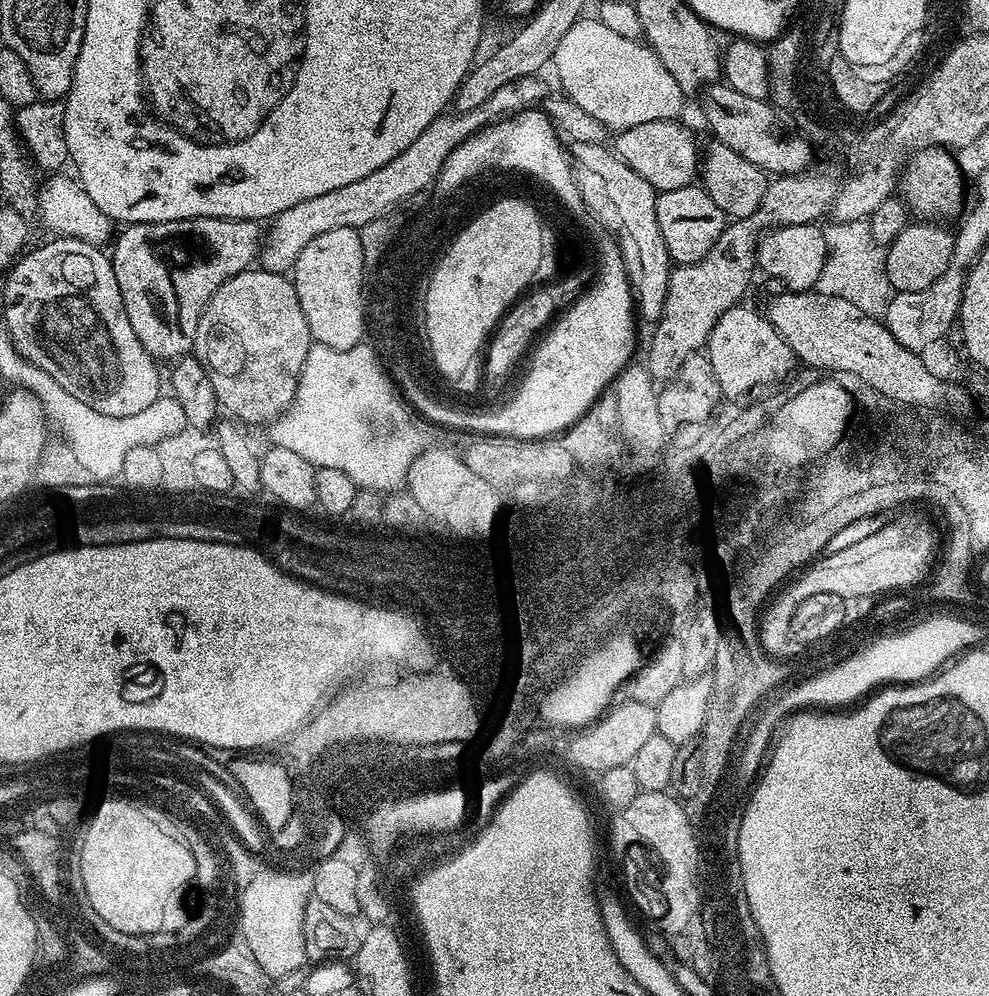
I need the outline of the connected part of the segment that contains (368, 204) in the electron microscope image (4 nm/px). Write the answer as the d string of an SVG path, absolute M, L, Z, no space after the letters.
M527 76L521 80L515 80L512 84L502 86L502 90L496 90L490 98L486 98L486 102L482 102L482 106L478 106L474 110L456 112L451 114L452 116L441 114L437 120L430 122L430 126L426 126L426 130L422 130L422 134L418 134L418 138L414 138L414 142L410 142L410 146L406 146L406 150L402 150L402 154L398 154L398 158L386 162L386 166L382 166L382 170L374 170L374 174L366 174L366 178L358 178L358 182L350 182L350 186L338 186L338 190L330 190L330 194L318 194L318 198L306 198L306 202L298 202L298 206L294 206L290 210L282 210L282 214L273 216L262 236L258 257L259 267L265 272L287 273L296 264L298 254L302 254L302 250L306 250L306 246L310 242L314 242L314 238L318 238L318 234L326 234L326 230L338 230L339 228L359 230L368 223L374 222L376 218L390 214L405 202L408 202L406 200L410 199L411 196L418 195L423 188L425 190L432 188L441 175L440 167L447 162L448 155L464 139L465 143L469 138L475 136L481 128L497 118L504 118L509 114L527 109L529 106L539 105L541 103L539 100L545 99L545 96L543 96L544 84L540 81L540 78Z

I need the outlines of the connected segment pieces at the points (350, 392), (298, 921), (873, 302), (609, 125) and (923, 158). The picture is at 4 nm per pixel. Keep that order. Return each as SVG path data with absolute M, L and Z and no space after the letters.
M361 342L345 352L339 352L325 344L313 343L312 349L306 354L296 397L283 414L271 421L271 443L277 448L302 454L302 458L306 458L306 462L310 462L316 468L333 468L342 470L342 474L350 474L352 481L361 489L381 494L396 491L392 484L403 489L405 484L400 481L400 476L407 478L404 468L410 470L415 459L412 452L418 454L422 437L417 433L416 420L408 424L414 418L413 413L404 400L396 403L397 385L388 382L389 373L381 366L382 361L371 343Z
M276 871L259 878L244 896L244 932L248 934L248 942L253 943L258 959L266 962L266 973L273 978L291 977L305 967L302 918L311 896L312 882L307 875L280 874Z
M867 221L829 223L823 229L827 244L827 260L819 276L817 291L827 296L845 298L864 313L881 315L894 289L886 277L883 249L874 242Z
M581 18L570 30L566 30L566 38L558 42L558 50L554 57L556 76L564 87L563 95L572 100L586 114L598 118L605 129L623 130L630 126L642 126L642 122L660 120L660 65L662 62L647 43L640 40L622 38L622 34L610 30L598 18Z
M921 148L911 153L909 160L898 177L898 192L909 213L924 222L948 222L951 216L959 217L965 207L966 180L957 157L946 148Z

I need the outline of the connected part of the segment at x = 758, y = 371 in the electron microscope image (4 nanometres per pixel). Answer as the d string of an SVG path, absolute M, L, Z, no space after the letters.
M737 306L726 310L722 318L714 326L706 345L706 355L716 366L716 373L719 376L719 383L726 394L752 394L759 384L772 384L775 380L780 380L794 365L794 357L790 346L778 334L778 330L768 320L767 315L755 312L752 308Z

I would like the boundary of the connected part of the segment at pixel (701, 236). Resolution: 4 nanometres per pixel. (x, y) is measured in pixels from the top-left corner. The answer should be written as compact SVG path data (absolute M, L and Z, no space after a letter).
M700 186L659 193L656 197L656 213L658 230L662 230L662 242L666 242L666 250L677 265L693 264L706 258L710 246L718 242L726 223L724 212L714 206L714 198L710 198L710 194Z

